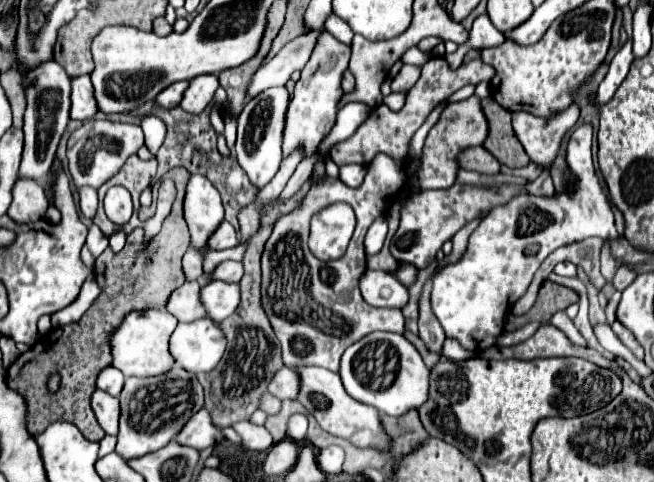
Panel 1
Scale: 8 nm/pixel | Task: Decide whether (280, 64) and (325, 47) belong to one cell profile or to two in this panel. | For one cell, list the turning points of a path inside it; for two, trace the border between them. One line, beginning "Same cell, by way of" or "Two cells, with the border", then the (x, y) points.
Two cells, with the border (301, 71), (304, 69), (304, 66), (308, 63), (308, 60), (310, 59), (311, 51), (314, 49), (319, 31)

